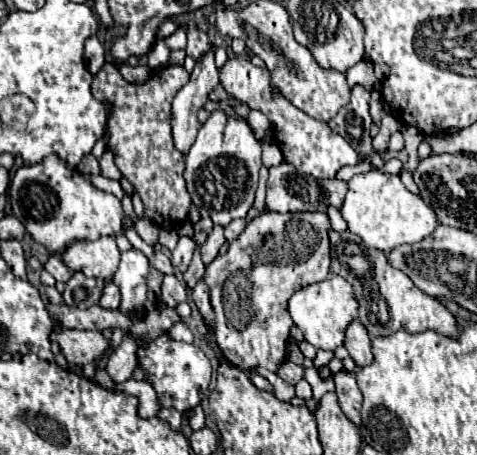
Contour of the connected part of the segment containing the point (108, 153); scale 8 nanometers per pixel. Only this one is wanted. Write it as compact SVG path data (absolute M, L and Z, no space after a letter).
M106 149L104 155L100 157L100 169L102 169L102 175L108 179L120 179L122 177L122 173L118 171L118 167L114 163L114 151L112 149Z

